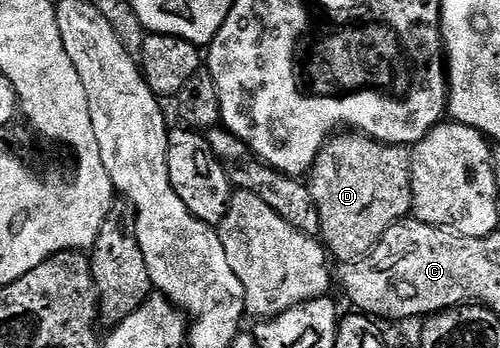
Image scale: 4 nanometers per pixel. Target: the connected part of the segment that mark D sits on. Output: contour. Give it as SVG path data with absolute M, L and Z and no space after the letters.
M356 131L338 132L325 142L307 174L307 184L315 207L319 207L320 240L334 258L338 257L338 262L367 256L389 228L410 216L410 156L404 145L385 145Z

